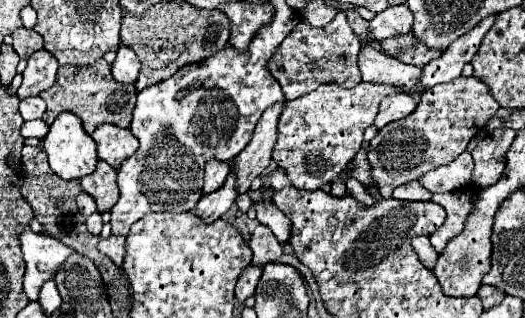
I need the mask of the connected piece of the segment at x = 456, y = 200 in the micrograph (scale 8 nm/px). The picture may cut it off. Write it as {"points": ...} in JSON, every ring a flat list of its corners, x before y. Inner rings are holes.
{"points":[[469,184,465,188,459,188,459,190,447,192,447,194,433,194,431,200,441,204,447,212,445,224,429,237,437,252,441,252,447,246,447,242,465,228,465,220,467,220,469,212,475,208,475,200,477,200,479,192,481,190,475,184]]}

